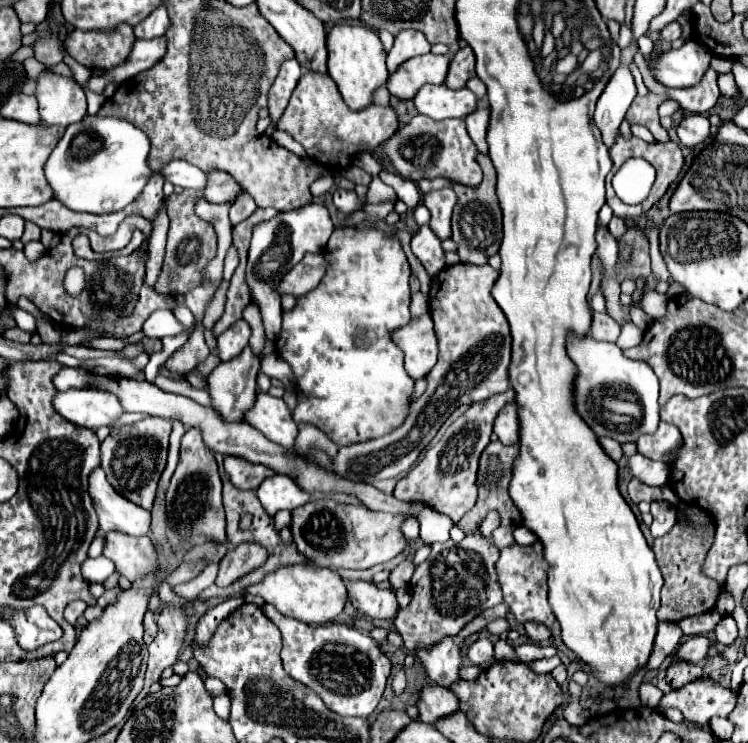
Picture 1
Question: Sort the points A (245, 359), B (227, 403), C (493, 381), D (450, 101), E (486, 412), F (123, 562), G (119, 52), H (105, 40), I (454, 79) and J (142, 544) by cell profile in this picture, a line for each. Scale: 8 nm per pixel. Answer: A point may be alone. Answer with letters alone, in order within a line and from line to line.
A B
C
D
E
F J
G H
I

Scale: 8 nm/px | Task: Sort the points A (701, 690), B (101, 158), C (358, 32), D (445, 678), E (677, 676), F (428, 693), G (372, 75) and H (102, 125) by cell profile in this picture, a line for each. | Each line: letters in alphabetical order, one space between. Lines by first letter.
A
B H
C G
D
E
F

